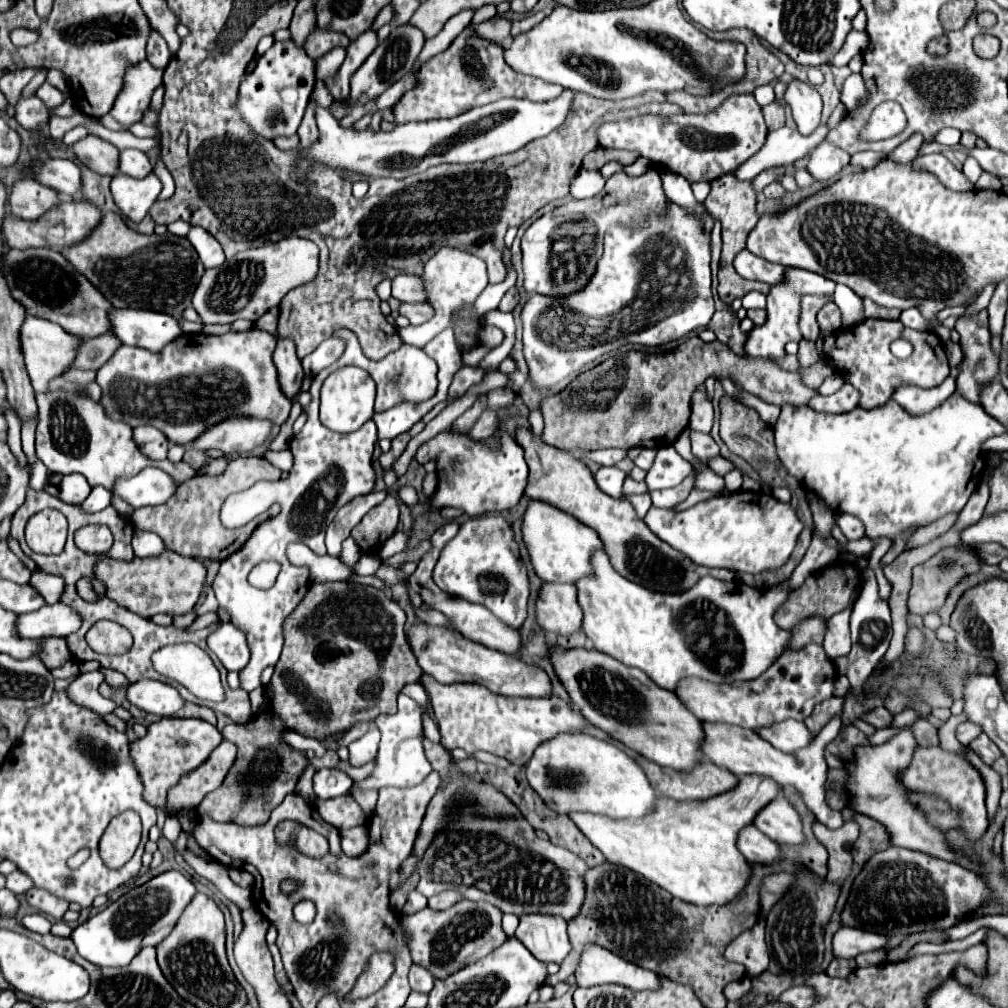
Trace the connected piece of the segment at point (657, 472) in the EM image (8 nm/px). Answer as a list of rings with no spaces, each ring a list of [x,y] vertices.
[[[667,446],[667,448],[657,450],[657,458],[645,476],[645,484],[649,492],[673,488],[685,476],[689,476],[689,472],[691,472],[691,464],[683,460],[673,446]]]

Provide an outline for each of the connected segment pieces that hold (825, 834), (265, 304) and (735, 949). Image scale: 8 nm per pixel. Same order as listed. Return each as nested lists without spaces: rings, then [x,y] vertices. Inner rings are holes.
[[[813,822],[813,834],[815,838],[827,848],[829,852],[829,874],[827,878],[841,884],[849,872],[851,872],[851,852],[849,846],[859,836],[859,826],[855,822],[845,822],[837,830],[825,828],[821,822]]]
[[[283,238],[281,242],[237,252],[223,266],[205,270],[193,294],[193,308],[203,324],[227,324],[239,318],[257,320],[267,310],[279,306],[283,296],[311,280],[319,272],[319,248],[307,238]]]
[[[759,920],[755,928],[739,934],[725,950],[729,962],[739,962],[747,968],[747,976],[761,976],[769,966],[769,952],[765,944],[765,922]]]

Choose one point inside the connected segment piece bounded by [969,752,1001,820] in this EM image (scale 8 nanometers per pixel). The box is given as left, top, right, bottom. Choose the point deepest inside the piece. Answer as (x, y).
(990, 776)

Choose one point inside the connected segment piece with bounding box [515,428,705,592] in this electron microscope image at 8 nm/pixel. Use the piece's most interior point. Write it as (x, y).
(555, 476)

